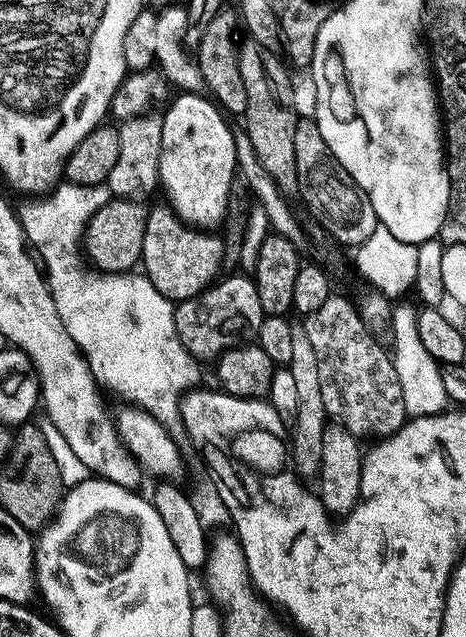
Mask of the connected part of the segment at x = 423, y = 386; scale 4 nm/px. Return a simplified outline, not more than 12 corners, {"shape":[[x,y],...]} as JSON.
{"shape":[[417,306],[391,310],[390,356],[409,418],[445,412],[440,362],[418,335]]}

